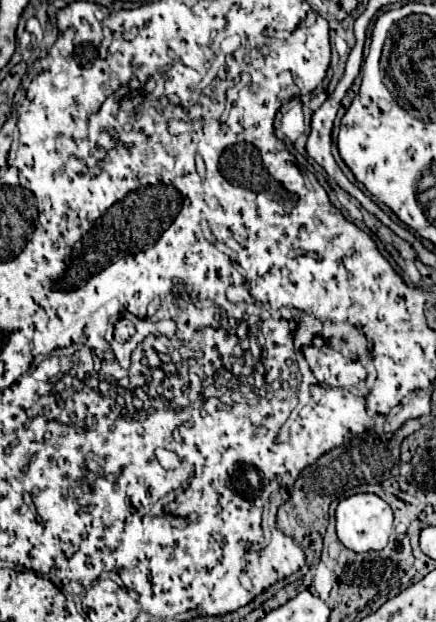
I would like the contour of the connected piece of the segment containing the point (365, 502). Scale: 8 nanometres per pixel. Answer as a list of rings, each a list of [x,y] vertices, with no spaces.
[[[357,493],[347,499],[341,499],[337,509],[335,509],[335,519],[337,519],[337,537],[339,541],[357,553],[365,551],[379,551],[387,545],[389,533],[393,529],[393,511],[391,507],[377,495],[373,493]]]

